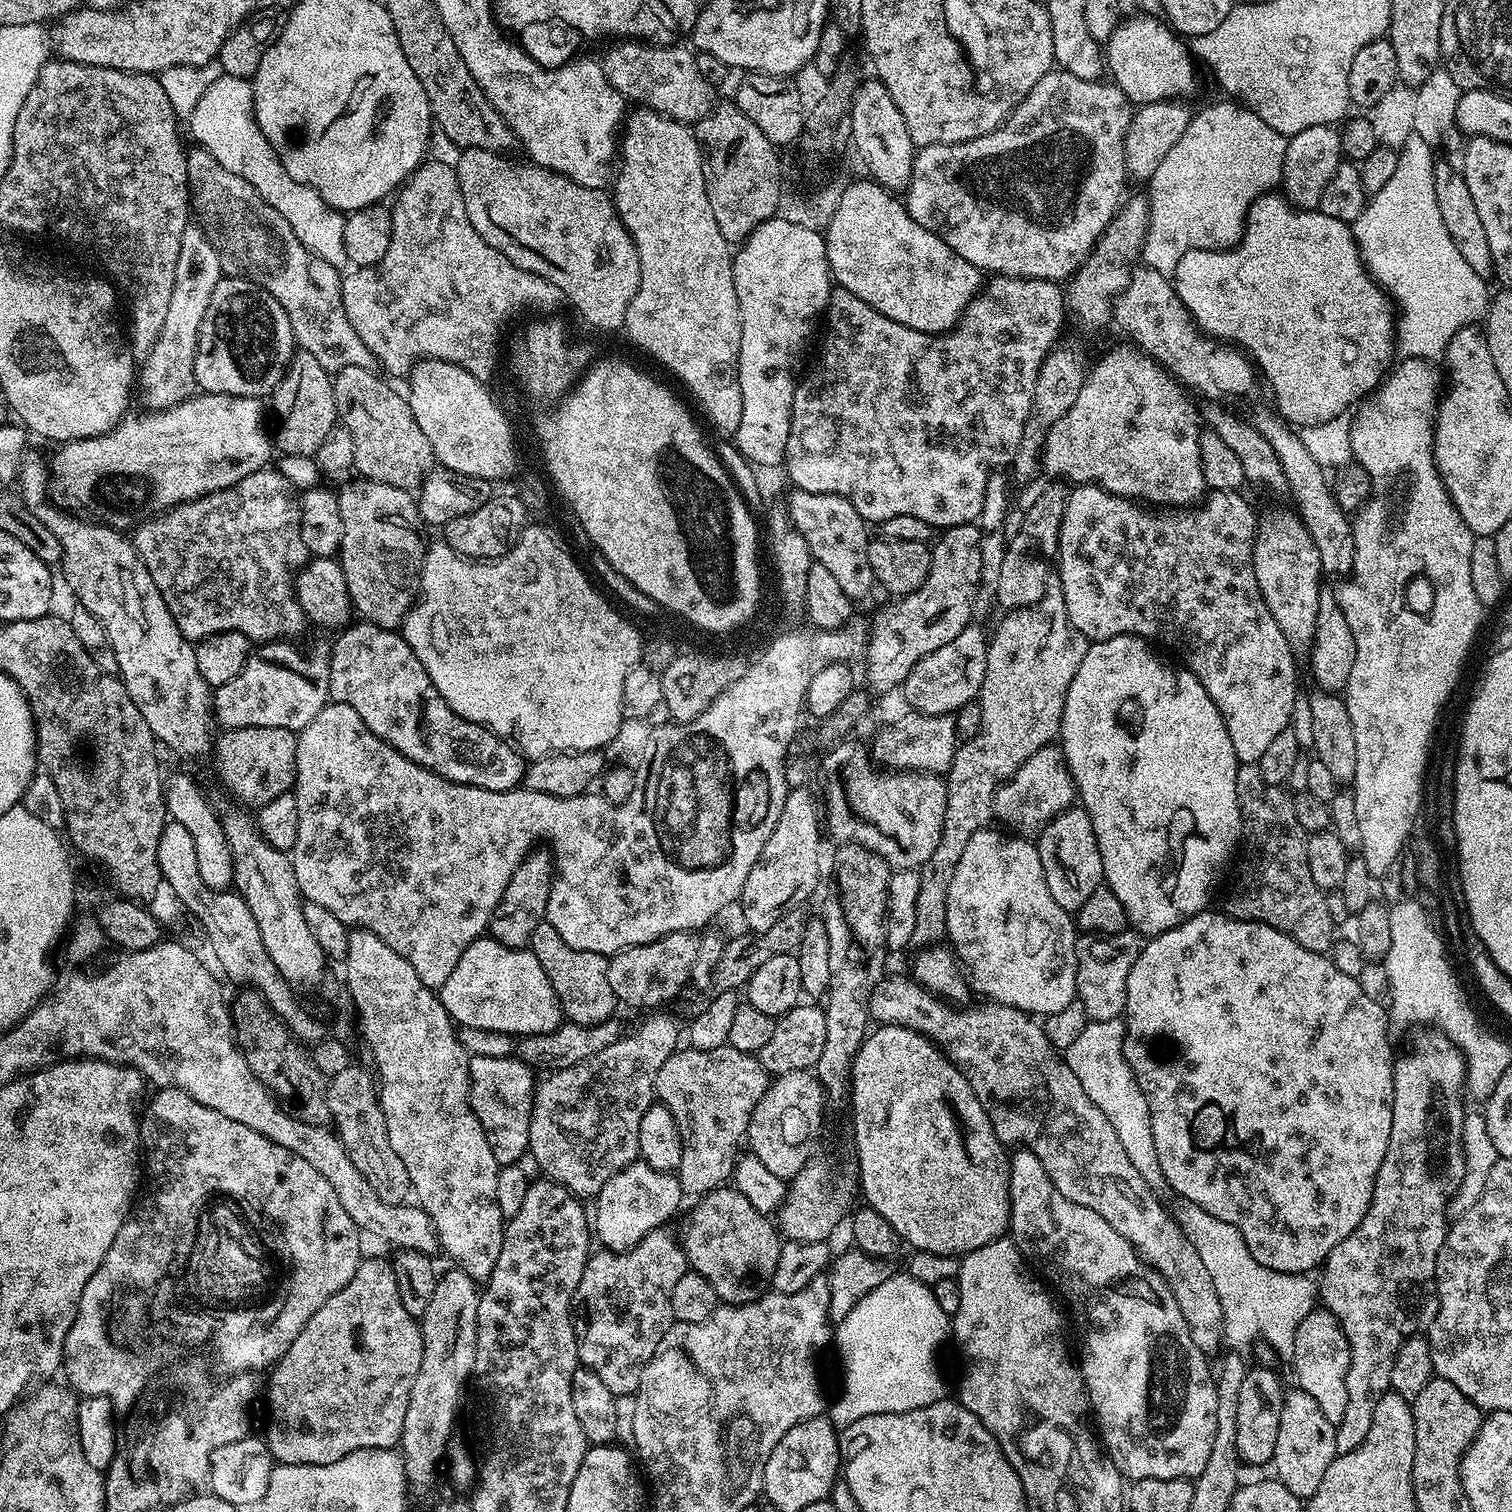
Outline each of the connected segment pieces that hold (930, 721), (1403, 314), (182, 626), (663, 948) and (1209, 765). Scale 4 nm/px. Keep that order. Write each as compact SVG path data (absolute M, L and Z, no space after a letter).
M908 710L895 722L882 724L871 746L871 757L892 770L941 775L947 773L958 747L958 725L951 715Z
M1415 134L1406 138L1405 144L1398 149L1398 166L1390 182L1386 182L1386 186L1365 203L1351 230L1368 275L1384 289L1398 313L1395 351L1404 358L1436 362L1443 357L1450 338L1454 338L1459 328L1479 325L1485 319L1490 289L1484 285L1487 284L1485 277L1474 274L1474 269L1462 259L1462 254L1458 254L1458 246L1454 246L1442 222L1438 198L1434 194L1437 161L1432 160L1432 151L1433 145Z
M265 466L259 472L242 478L234 486L199 496L197 500L186 500L175 508L169 508L167 512L153 516L151 520L143 521L135 529L134 543L140 561L146 566L146 570L150 570L150 578L154 586L158 586L178 630L182 630L182 634L188 640L199 642L219 632L241 632L250 642L280 642L285 638L296 638L292 636L298 635L303 630L304 624L306 625L302 606L296 601L294 581L296 573L308 563L310 553L306 542L302 542L300 533L300 506L297 493L289 480L275 467Z
M671 932L649 944L624 948L609 959L610 986L617 1001L632 1008L656 1010L672 1000L684 987L689 987L694 958L698 954L698 939L692 932Z
M1115 636L1109 640L1089 643L1086 658L1082 658L1074 674L1074 682L1070 682L1070 690L1066 694L1066 706L1062 710L1058 737L1068 773L1072 775L1072 782L1076 786L1079 803L1090 814L1090 822L1098 838L1098 850L1102 854L1104 867L1103 883L1116 895L1118 902L1122 902L1129 925L1144 938L1162 934L1209 907L1208 895L1216 880L1216 871L1227 862L1232 847L1235 844L1237 847L1242 836L1240 807L1236 797L1238 761L1230 742L1230 734L1224 725L1224 715L1220 713L1218 706L1214 706L1210 694L1206 694L1202 682L1198 682L1193 672L1163 664L1148 648L1151 648L1149 641L1138 636Z

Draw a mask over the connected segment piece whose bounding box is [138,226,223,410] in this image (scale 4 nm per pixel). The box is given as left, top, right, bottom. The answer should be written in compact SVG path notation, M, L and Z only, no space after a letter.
M189 226L184 230L184 234L182 236L182 242L179 243L179 252L178 252L178 263L177 269L174 272L174 289L173 293L170 296L170 307L166 310L165 322L162 324L162 330L154 346L151 351L148 352L146 359L143 361L144 369L142 367L138 372L138 392L140 388L140 396L144 399L144 408L148 410L163 410L165 408L172 408L175 404L181 404L183 400L190 400L193 396L197 395L198 387L195 378L195 354L196 354L196 346L202 340L202 317L206 312L206 307L210 304L210 297L214 292L214 288L217 286L218 281L220 281L223 277L223 272L221 270L221 264L218 262L217 252L214 250L212 243L205 237L204 231L202 228L198 226Z

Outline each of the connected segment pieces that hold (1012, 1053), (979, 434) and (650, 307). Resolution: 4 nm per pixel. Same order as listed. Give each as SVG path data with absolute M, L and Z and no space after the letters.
M890 974L876 984L868 1000L869 1017L879 1025L900 1025L912 1029L935 1044L944 1053L944 1057L963 1074L966 1082L970 1082L1000 1143L1005 1146L1016 1144L1012 1146L1033 1152L1042 1162L1050 1182L1054 1182L1062 1198L1078 1206L1086 1206L1086 1210L1094 1210L1094 1214L1102 1214L1102 1218L1106 1218L1106 1222L1110 1222L1110 1226L1114 1226L1114 1230L1118 1230L1118 1234L1126 1238L1126 1242L1130 1242L1136 1255L1168 1283L1174 1294L1174 1302L1178 1302L1178 1310L1182 1310L1182 1318L1186 1318L1194 1346L1198 1346L1198 1350L1202 1350L1205 1356L1215 1357L1215 1352L1225 1339L1222 1307L1205 1263L1199 1258L1198 1252L1179 1228L1169 1209L1160 1205L1163 1204L1161 1197L1150 1186L1146 1186L1142 1174L1134 1170L1130 1158L1126 1158L1126 1150L1122 1150L1122 1142L1118 1142L1118 1134L1114 1134L1114 1126L1110 1126L1106 1114L1102 1114L1102 1110L1098 1110L1098 1106L1094 1106L1090 1098L1086 1098L1082 1082L1074 1078L1074 1070L1070 1070L1070 1066L1064 1063L1061 1053L1046 1038L1043 1027L1029 1013L1005 1004L980 1002L984 1004L977 1008L953 1006L927 988L921 987L911 977L904 976Z
M993 275L992 280L983 285L979 296L976 296L968 304L968 309L956 321L956 327L951 332L943 334L929 334L919 332L913 328L902 326L898 322L894 322L890 318L886 318L886 314L878 314L878 310L874 310L874 306L870 306L866 302L862 302L862 298L858 298L854 294L850 294L850 290L836 286L833 287L832 293L828 296L828 306L826 309L826 317L828 316L828 333L824 336L824 353L820 356L820 365L809 374L808 377L801 379L796 385L796 393L794 394L794 402L792 403L792 417L790 418L790 438L786 438L786 450L784 451L783 471L788 471L788 476L793 481L795 487L813 492L814 494L838 494L842 498L846 498L850 502L850 506L854 506L854 510L858 510L860 517L872 526L883 526L890 518L898 518L902 514L910 514L910 518L922 518L922 522L931 524L933 529L943 530L945 528L953 528L954 526L962 526L970 524L980 519L980 511L982 510L982 498L986 498L986 482L994 475L997 470L1003 466L1011 465L1014 454L1016 453L1015 443L1009 442L1004 444L1004 424L1023 425L1025 418L1030 414L1030 402L1034 398L1034 386L1036 385L1036 375L1042 366L1042 362L1048 356L1053 348L1057 347L1058 341L1061 339L1060 331L1064 328L1064 320L1066 322L1065 307L1065 289L1061 287L1055 280L1023 280L1022 278L1014 278L1013 276L997 276Z
M647 110L632 111L622 124L618 167L610 192L620 220L636 243L640 259L638 294L634 294L626 310L623 331L692 391L693 398L700 403L709 422L721 432L721 437L732 438L738 430L738 422L742 422L742 390L738 386L742 326L732 273L734 252L728 240L722 238L722 230L718 230L718 222L714 222L714 210L710 210L702 145L696 140L695 131L679 120Z

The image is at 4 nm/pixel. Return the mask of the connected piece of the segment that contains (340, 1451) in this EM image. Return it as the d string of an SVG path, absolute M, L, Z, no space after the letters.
M361 1259L358 1270L338 1294L326 1298L322 1306L306 1322L302 1334L294 1338L294 1346L286 1350L282 1359L277 1360L271 1369L268 1384L266 1380L266 1392L268 1388L268 1434L266 1441L272 1452L273 1461L281 1464L329 1464L338 1462L338 1458L346 1458L359 1448L396 1448L402 1434L402 1422L406 1418L406 1402L410 1402L410 1386L414 1382L414 1374L418 1372L418 1366L422 1364L422 1334L418 1320L406 1312L402 1304L402 1298L398 1292L398 1282L395 1281L395 1271L391 1263L384 1260Z

